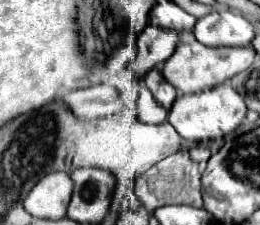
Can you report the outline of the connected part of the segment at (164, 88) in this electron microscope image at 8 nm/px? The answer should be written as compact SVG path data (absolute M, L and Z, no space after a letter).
M153 68L151 72L147 72L141 80L149 80L151 78L151 74L157 70L157 90L153 90L153 96L159 100L159 104L161 106L165 106L165 108L171 108L171 104L175 102L175 88L161 76L161 72L159 72L159 68Z

